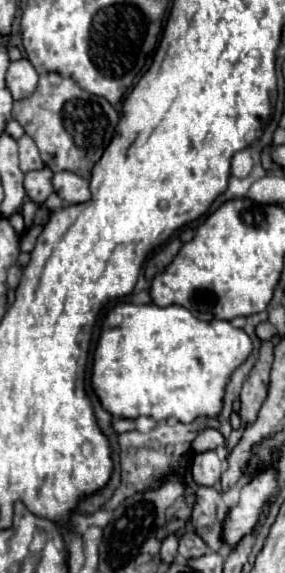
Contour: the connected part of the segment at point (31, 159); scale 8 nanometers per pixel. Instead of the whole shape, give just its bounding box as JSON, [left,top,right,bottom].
[19,134,43,172]

